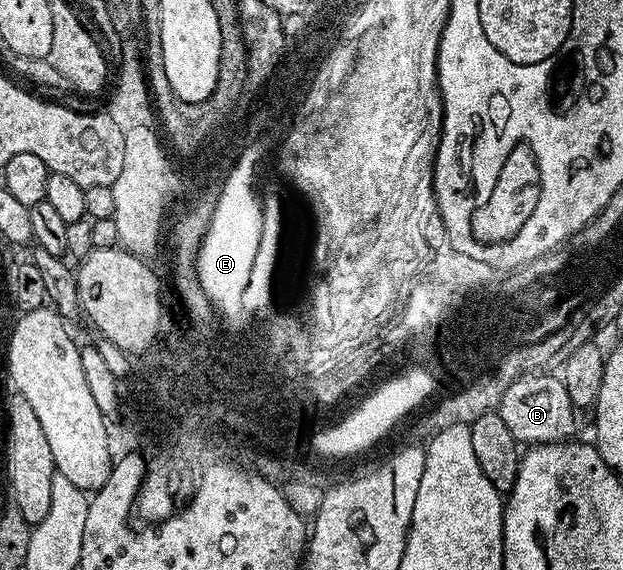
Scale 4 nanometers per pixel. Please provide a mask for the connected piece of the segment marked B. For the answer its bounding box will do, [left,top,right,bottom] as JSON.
[496,371,576,447]

